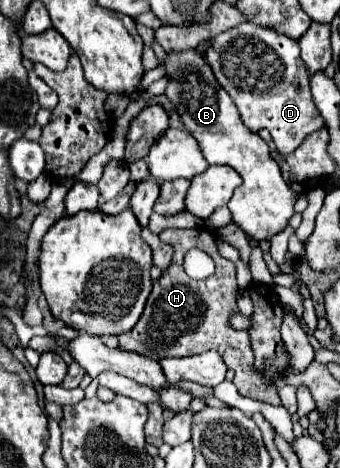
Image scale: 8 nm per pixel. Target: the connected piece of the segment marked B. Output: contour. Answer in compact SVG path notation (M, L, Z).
M186 50L180 54L170 52L164 66L168 68L166 76L170 76L166 96L178 110L186 130L198 140L204 158L210 164L232 166L244 180L242 186L234 190L234 196L228 202L232 222L258 242L282 232L282 228L288 226L288 220L294 214L294 204L298 196L282 178L280 166L270 156L268 144L256 132L250 132L242 124L232 98L216 82L210 66L204 62L202 56L196 54L196 50Z

